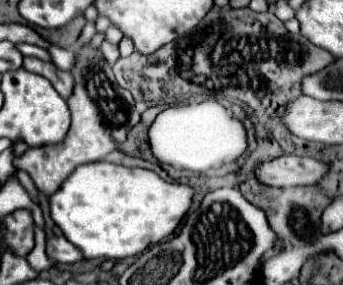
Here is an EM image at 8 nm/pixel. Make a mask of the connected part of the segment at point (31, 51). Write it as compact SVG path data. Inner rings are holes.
M18 43L16 45L18 47L18 51L26 57L30 57L30 55L34 55L34 57L38 57L38 59L42 59L42 61L52 61L50 59L50 53L46 53L44 49L40 49L40 47L36 47L36 45L30 45L30 43Z

